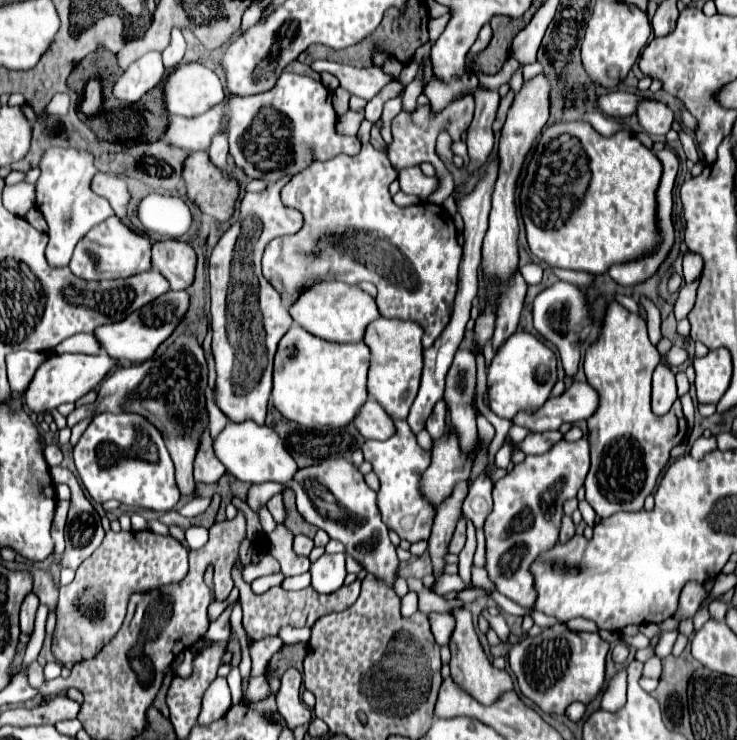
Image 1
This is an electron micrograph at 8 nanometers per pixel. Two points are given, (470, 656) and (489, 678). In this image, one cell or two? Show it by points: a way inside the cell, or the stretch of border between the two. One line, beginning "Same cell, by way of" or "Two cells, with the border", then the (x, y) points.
Same cell, by way of (485, 673)

